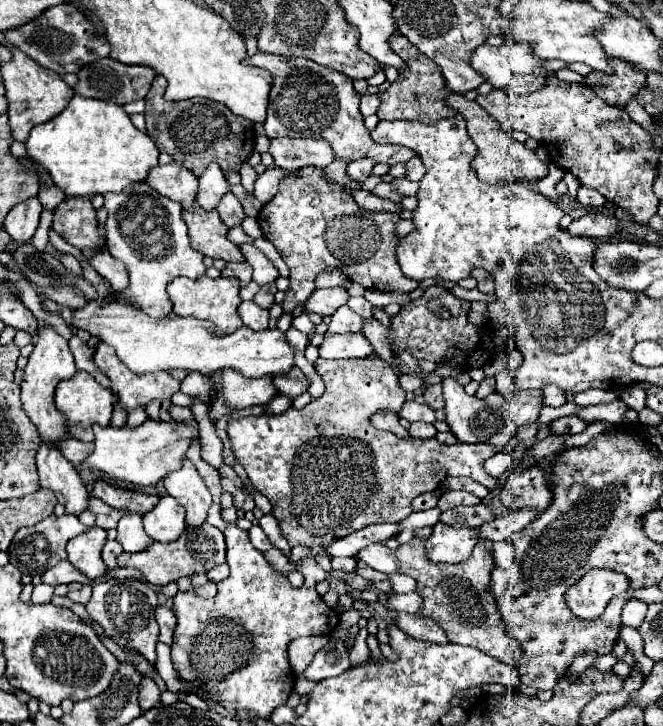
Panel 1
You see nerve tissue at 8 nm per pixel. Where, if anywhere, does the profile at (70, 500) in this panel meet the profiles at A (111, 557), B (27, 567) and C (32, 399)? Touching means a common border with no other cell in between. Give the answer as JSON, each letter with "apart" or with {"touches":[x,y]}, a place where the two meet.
{"A":"apart","B":{"touches":[71,514]},"C":{"touches":[49,445]}}

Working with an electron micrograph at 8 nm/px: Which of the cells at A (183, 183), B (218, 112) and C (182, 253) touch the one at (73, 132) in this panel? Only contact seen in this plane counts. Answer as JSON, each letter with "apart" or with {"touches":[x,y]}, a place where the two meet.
{"A":{"touches":[150,170]},"B":{"touches":[154,142]},"C":{"touches":[125,187]}}

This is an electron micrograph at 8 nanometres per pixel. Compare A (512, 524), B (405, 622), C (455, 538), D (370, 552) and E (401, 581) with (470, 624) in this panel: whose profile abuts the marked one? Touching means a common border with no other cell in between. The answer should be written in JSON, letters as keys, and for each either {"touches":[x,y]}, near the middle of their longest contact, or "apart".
{"A":{"touches":[486,539]},"B":{"touches":[437,624]},"C":{"touches":[447,563]},"D":{"touches":[396,561]},"E":{"touches":[411,578]}}

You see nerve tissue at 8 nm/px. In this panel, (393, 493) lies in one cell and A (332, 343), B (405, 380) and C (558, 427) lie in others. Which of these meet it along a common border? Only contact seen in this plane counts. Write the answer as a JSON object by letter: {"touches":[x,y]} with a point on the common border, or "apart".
{"A":{"touches":[346,359]},"B":{"touches":[400,384]},"C":"apart"}

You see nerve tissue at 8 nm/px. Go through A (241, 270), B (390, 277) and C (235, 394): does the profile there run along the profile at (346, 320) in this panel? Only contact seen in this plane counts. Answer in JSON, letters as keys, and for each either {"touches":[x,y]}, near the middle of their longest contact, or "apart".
{"A":"apart","B":"apart","C":"apart"}

